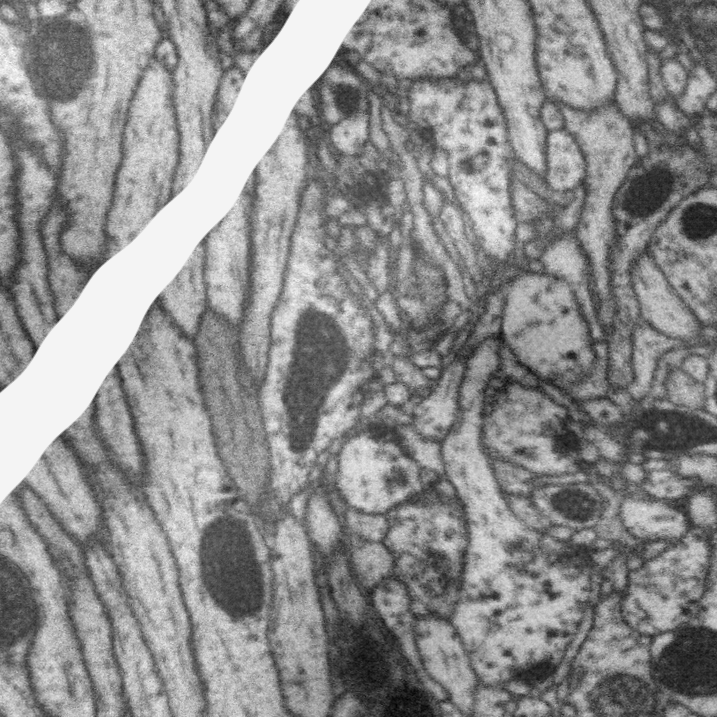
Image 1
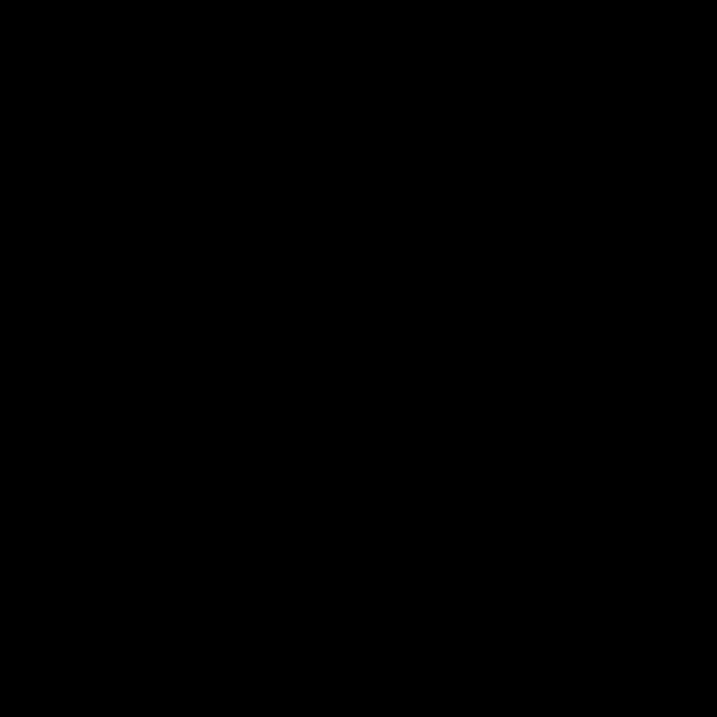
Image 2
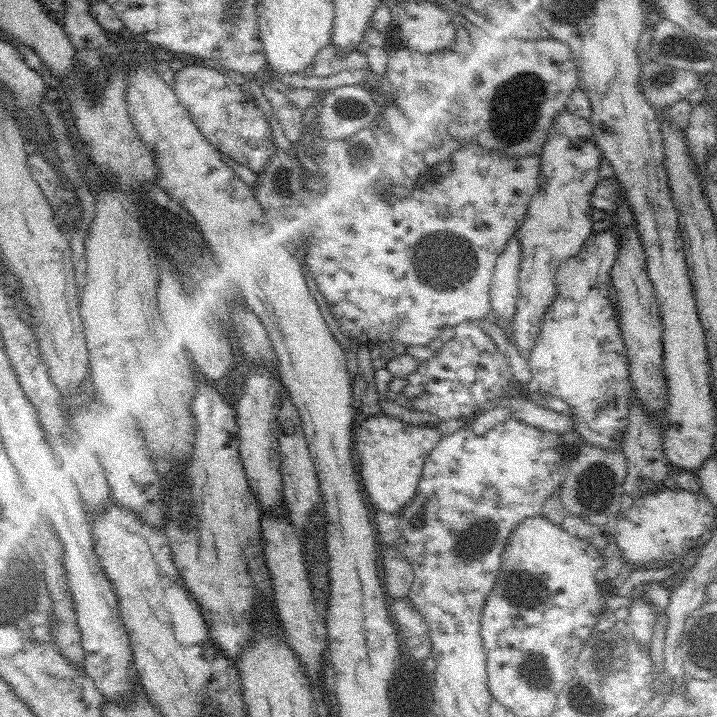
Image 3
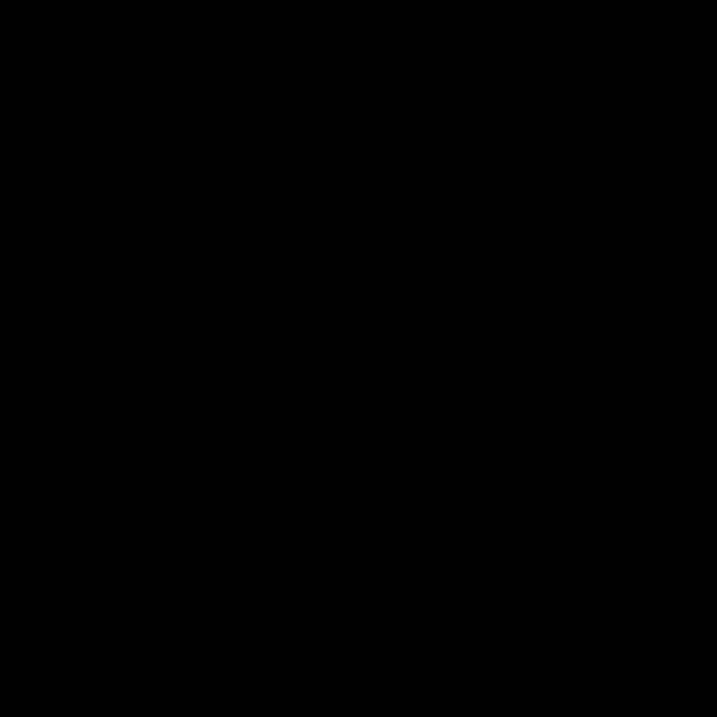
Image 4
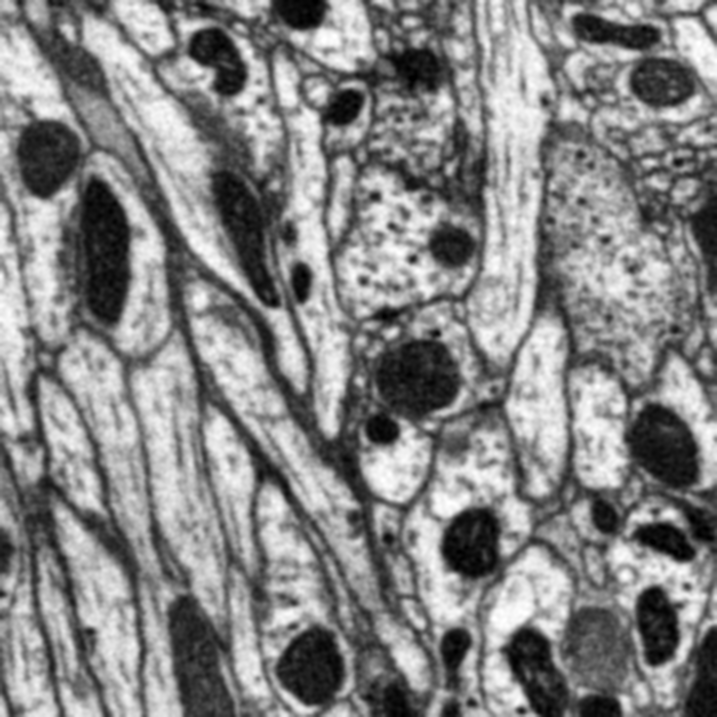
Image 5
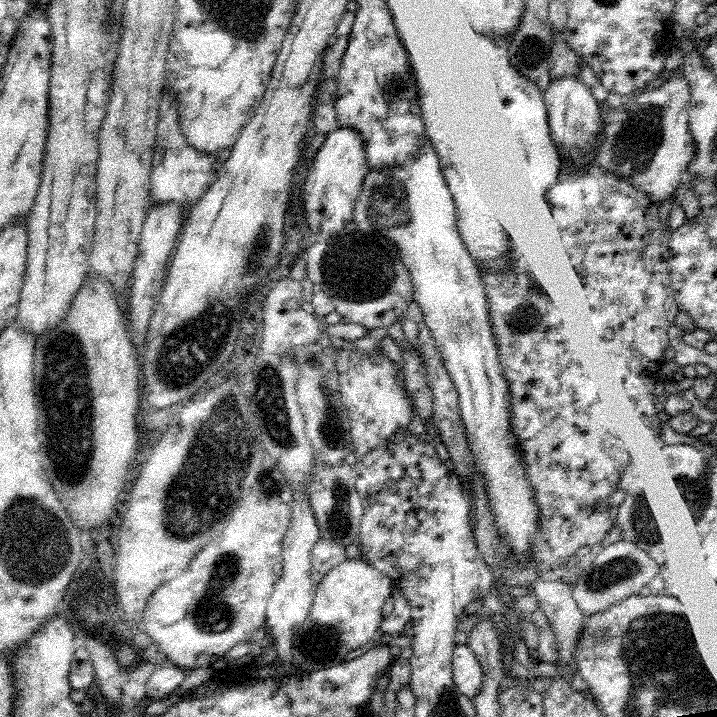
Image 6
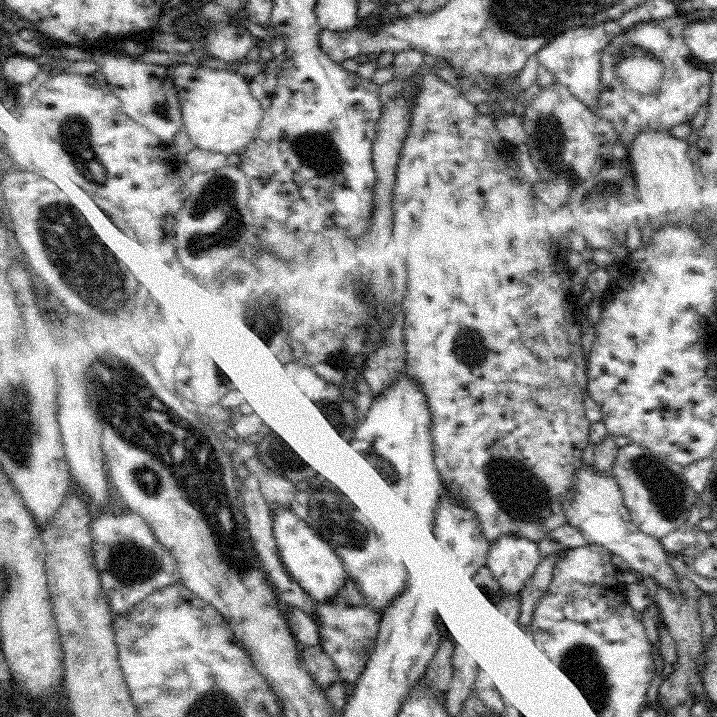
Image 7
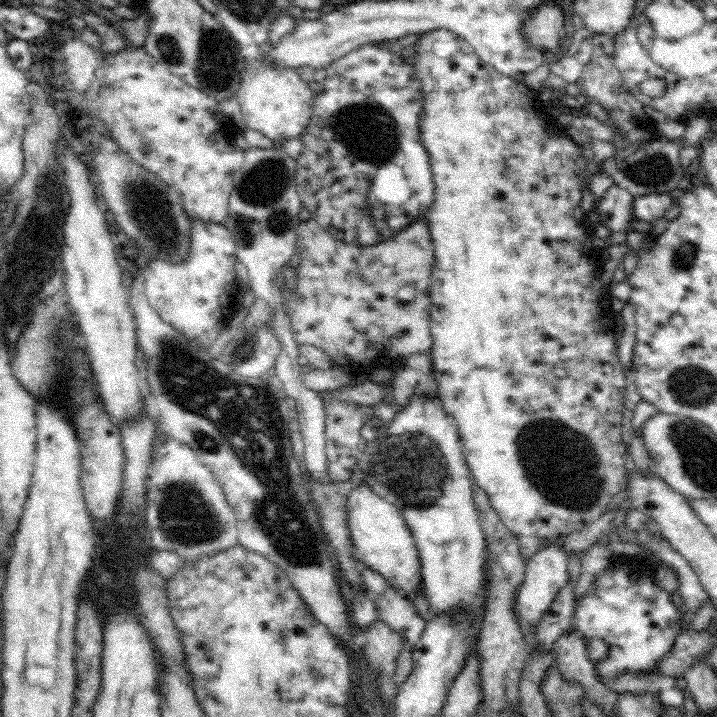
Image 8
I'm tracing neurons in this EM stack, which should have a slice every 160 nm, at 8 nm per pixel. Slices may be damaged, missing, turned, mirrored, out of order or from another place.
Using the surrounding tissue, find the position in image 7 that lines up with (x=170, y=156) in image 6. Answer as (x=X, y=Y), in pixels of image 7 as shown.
(x=127, y=587)

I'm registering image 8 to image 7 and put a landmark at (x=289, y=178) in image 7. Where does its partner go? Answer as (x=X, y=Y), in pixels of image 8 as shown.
(x=338, y=155)

